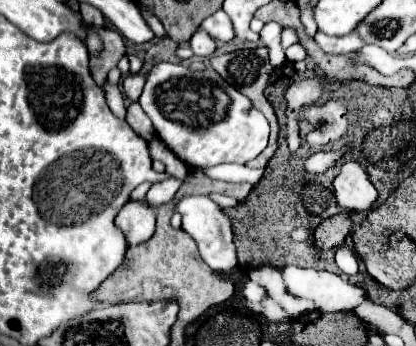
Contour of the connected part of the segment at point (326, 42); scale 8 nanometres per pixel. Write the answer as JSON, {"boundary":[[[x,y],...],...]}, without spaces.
{"boundary":[[[323,33],[315,35],[317,45],[327,53],[327,55],[347,55],[357,51],[359,47],[363,47],[365,43],[361,43],[361,39],[357,37],[357,33],[349,33],[345,37],[329,37]]]}

